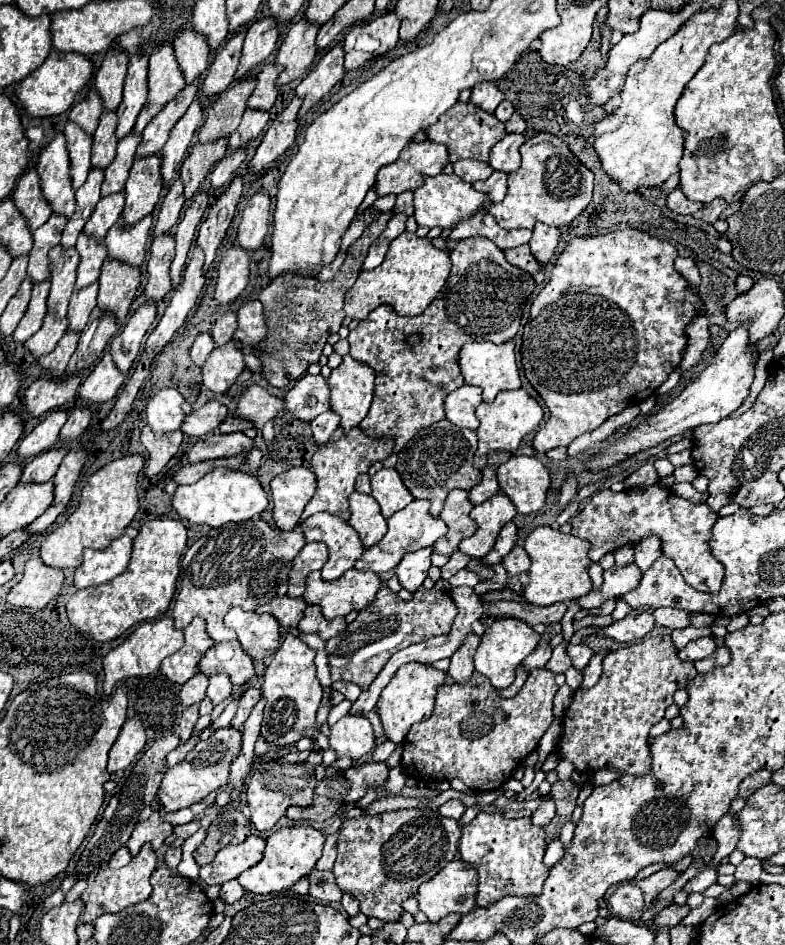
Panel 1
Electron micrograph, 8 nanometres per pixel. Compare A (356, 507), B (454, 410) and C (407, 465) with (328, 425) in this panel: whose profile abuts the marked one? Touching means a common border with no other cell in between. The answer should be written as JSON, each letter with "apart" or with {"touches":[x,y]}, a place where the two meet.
{"A":"apart","B":"apart","C":"apart"}

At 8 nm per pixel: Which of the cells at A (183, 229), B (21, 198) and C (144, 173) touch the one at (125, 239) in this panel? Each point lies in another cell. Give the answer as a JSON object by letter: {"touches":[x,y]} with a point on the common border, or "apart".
{"A":"apart","B":"apart","C":{"touches":[136,222]}}

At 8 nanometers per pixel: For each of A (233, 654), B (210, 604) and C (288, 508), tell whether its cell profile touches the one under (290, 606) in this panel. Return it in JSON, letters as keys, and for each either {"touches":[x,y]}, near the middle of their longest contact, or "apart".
{"A":"apart","B":{"touches":[266,602]},"C":"apart"}

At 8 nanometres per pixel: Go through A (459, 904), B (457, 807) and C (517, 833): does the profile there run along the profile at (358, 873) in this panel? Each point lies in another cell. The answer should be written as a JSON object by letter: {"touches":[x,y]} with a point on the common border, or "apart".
{"A":{"touches":[433,876]},"B":{"touches":[446,816]},"C":{"touches":[459,839]}}

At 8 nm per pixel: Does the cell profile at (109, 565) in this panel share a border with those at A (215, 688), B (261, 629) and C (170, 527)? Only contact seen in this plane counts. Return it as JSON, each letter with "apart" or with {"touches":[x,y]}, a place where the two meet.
{"A":"apart","B":"apart","C":{"touches":[114,576]}}

